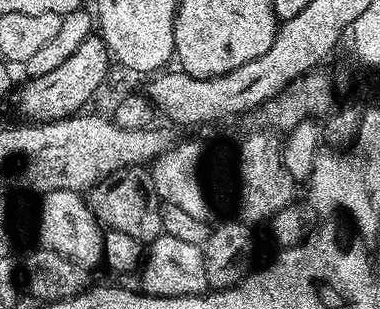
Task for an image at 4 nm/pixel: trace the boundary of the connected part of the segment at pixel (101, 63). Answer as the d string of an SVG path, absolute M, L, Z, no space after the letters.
M100 34L89 35L87 41L83 41L83 45L79 45L79 49L75 53L71 53L71 57L67 57L67 61L63 61L63 65L59 65L59 69L51 69L51 73L47 73L43 77L26 78L25 84L18 91L16 88L17 111L25 118L22 120L29 123L50 123L60 119L69 119L75 114L84 112L88 108L85 106L92 101L93 94L100 89L101 82L104 81L105 74L109 71L109 63L111 64L111 56L108 45Z

